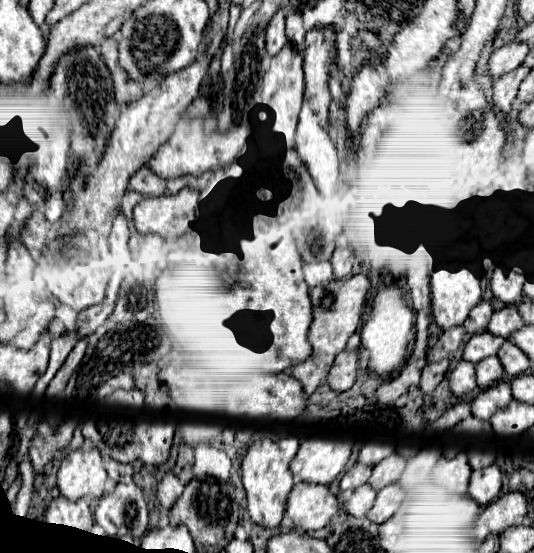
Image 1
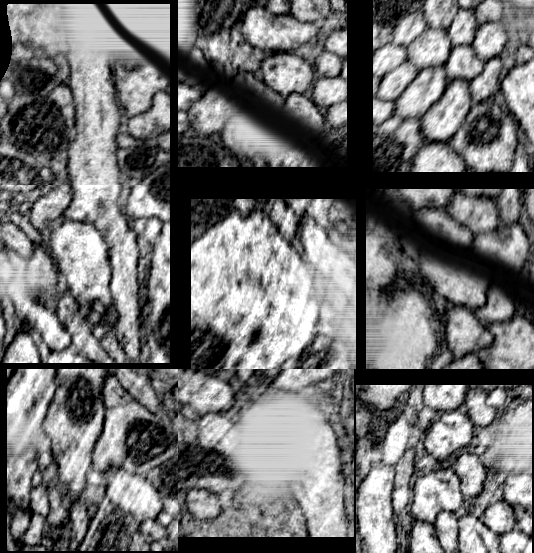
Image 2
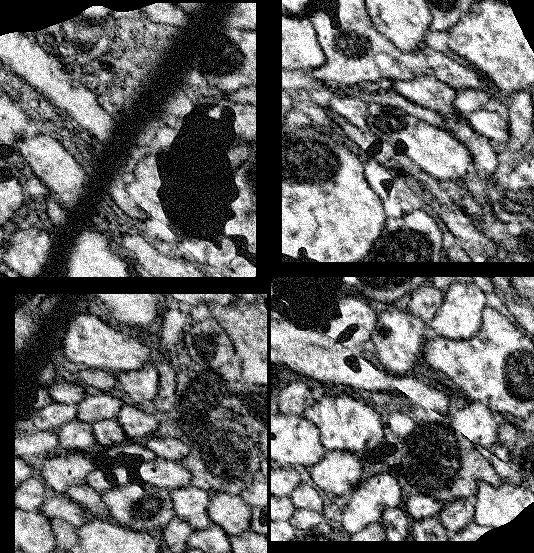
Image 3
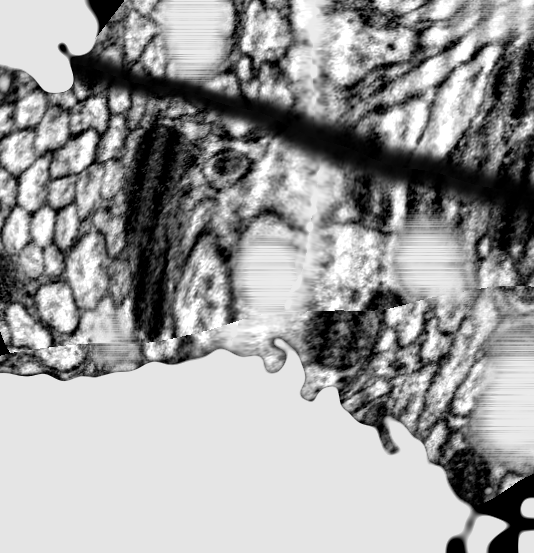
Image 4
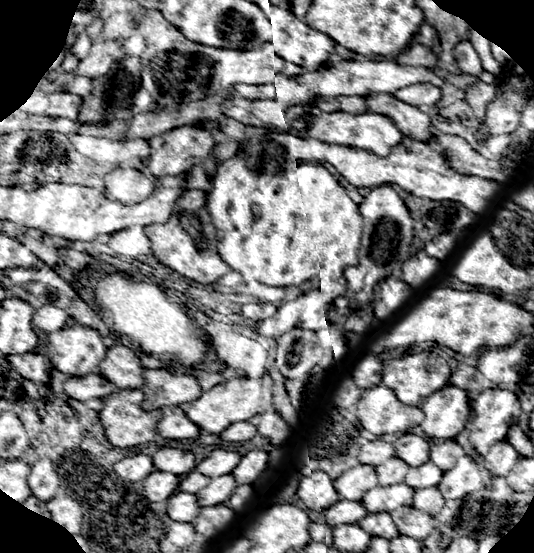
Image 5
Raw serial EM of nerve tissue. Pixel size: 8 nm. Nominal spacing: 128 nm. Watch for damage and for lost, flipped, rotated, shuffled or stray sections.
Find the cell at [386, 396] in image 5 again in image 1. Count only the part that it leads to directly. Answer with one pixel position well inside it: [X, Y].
[325, 458]

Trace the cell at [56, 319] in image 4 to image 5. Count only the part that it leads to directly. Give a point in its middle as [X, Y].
[447, 411]

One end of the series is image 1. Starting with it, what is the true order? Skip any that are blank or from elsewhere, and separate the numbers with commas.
1, 4, 3, 2, 5

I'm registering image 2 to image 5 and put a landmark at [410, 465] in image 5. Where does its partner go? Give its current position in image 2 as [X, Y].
[341, 80]

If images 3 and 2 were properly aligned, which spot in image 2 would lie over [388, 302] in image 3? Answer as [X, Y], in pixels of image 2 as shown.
[213, 130]

